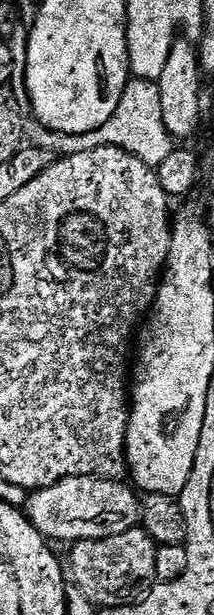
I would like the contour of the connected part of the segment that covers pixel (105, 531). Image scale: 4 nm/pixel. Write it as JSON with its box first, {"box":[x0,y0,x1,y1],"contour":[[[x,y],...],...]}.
{"box":[25,476,142,543],"contour":[[[73,476],[66,477],[65,480],[57,482],[57,484],[50,485],[49,488],[43,488],[36,490],[30,497],[29,505],[25,507],[25,511],[35,527],[37,527],[40,534],[49,541],[67,541],[66,543],[74,543],[76,541],[96,541],[97,538],[107,538],[113,535],[123,534],[125,531],[134,528],[141,519],[142,516],[142,506],[140,498],[135,495],[136,490],[129,486],[127,487],[126,482],[114,479],[114,478],[103,478],[103,477],[91,477],[91,476]]]}

